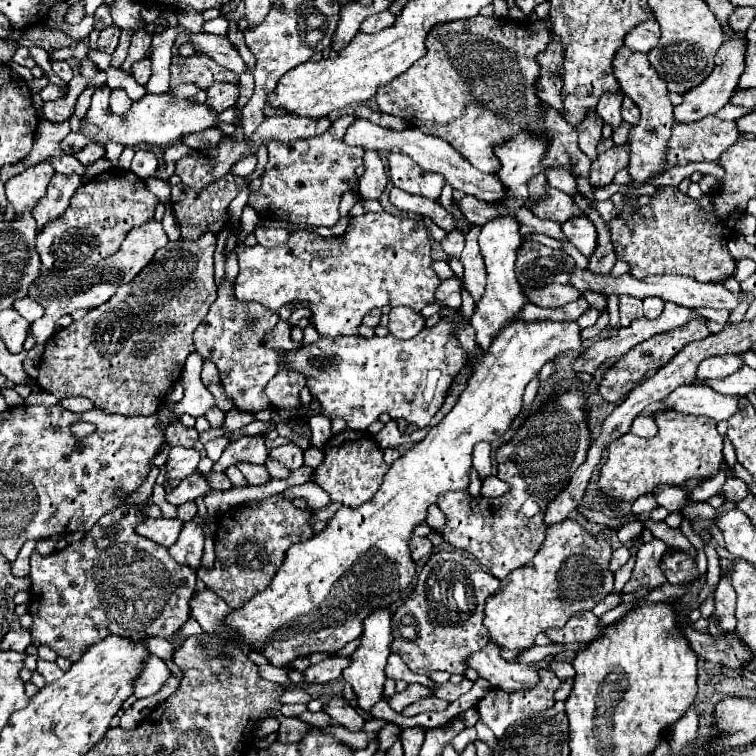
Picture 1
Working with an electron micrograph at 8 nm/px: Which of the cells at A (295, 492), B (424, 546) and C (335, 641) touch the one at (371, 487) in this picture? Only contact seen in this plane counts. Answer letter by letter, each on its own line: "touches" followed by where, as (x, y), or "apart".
A: touches (322, 489)
B: apart
C: touches (365, 501)

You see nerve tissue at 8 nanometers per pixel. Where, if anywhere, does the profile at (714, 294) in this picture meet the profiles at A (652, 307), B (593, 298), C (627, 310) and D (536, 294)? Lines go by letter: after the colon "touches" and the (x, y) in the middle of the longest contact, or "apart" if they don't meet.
A: touches (654, 296)
B: touches (595, 292)
C: touches (630, 295)
D: touches (575, 288)

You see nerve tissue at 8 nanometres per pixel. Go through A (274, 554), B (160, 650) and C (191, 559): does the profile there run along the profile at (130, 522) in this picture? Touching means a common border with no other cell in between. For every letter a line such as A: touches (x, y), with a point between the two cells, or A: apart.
A: touches (197, 576)
B: touches (159, 636)
C: touches (178, 562)

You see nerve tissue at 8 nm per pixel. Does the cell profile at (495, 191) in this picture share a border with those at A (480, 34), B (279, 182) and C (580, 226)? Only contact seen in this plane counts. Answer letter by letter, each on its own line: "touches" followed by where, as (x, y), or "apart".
A: touches (452, 147)
B: touches (347, 143)
C: apart

